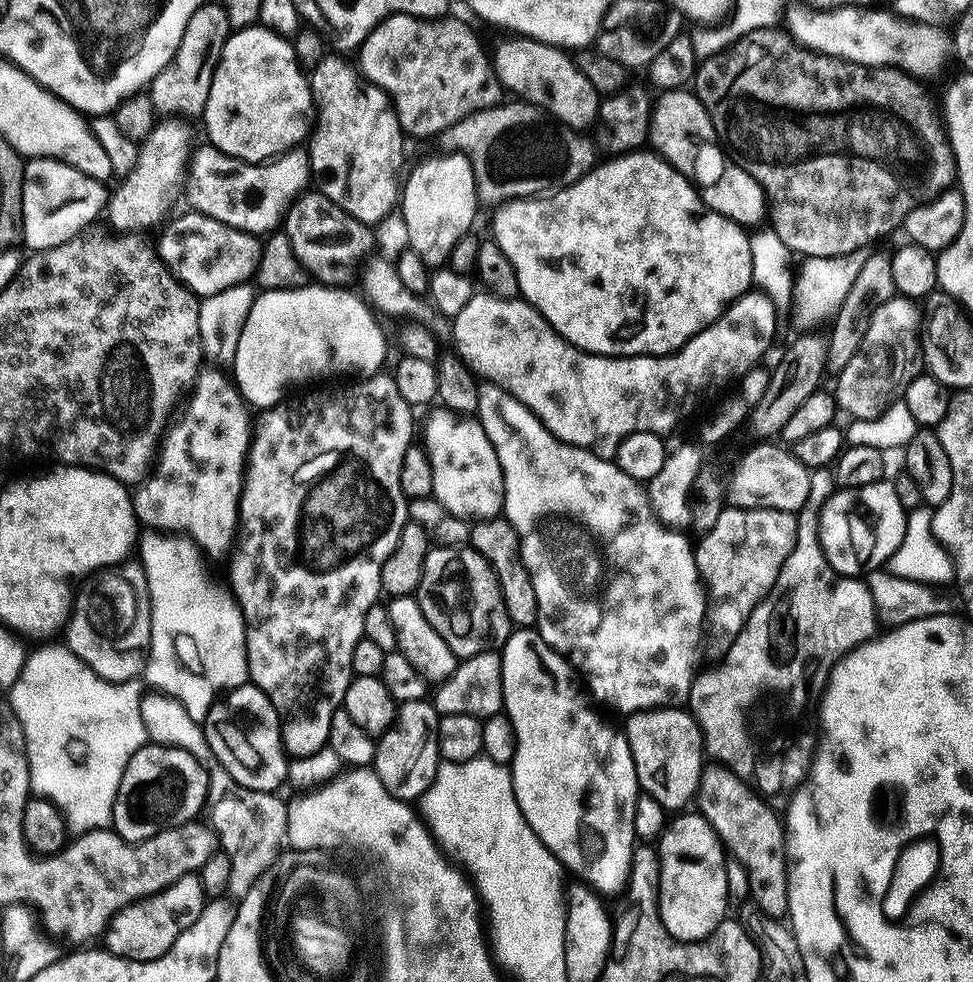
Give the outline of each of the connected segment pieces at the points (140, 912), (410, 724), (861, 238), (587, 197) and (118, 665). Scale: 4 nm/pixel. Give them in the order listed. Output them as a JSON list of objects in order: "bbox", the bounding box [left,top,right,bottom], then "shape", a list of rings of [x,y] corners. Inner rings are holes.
[{"bbox":[102,875,206,960],"shape":[[[199,875],[183,876],[178,878],[166,890],[154,893],[153,896],[144,896],[140,900],[128,904],[118,914],[112,916],[112,921],[102,936],[102,944],[107,951],[115,956],[127,960],[153,960],[170,946],[174,946],[174,938],[188,929],[202,914],[206,903],[206,893]]]},{"bbox":[371,699,442,802],"shape":[[[431,699],[406,702],[397,707],[394,722],[376,740],[376,757],[372,760],[371,767],[382,786],[386,786],[386,790],[394,798],[405,802],[419,801],[425,790],[432,785],[436,769],[442,763],[438,750],[440,717]]]},{"bbox":[694,28,957,257],"shape":[[[759,28],[735,40],[719,56],[699,61],[694,77],[694,91],[702,102],[716,136],[733,164],[746,170],[760,184],[766,201],[766,216],[772,223],[770,228],[776,237],[785,243],[792,254],[801,252],[801,257],[811,256],[850,256],[864,250],[867,244],[875,242],[879,236],[888,236],[904,223],[906,214],[917,204],[925,204],[957,183],[956,159],[948,146],[948,130],[944,126],[941,109],[932,101],[932,96],[923,88],[917,77],[909,76],[898,68],[867,68],[842,58],[827,56],[797,44],[787,31],[775,28]],[[912,187],[920,188],[912,196]]]},{"bbox":[490,150,753,356],"shape":[[[637,150],[627,152],[624,156],[613,156],[603,162],[597,163],[582,178],[578,178],[578,182],[565,184],[551,194],[541,194],[526,200],[510,200],[499,205],[493,211],[496,213],[492,216],[490,236],[502,254],[510,258],[510,266],[514,266],[514,274],[518,274],[520,296],[530,306],[534,306],[534,310],[538,310],[538,314],[542,314],[542,318],[546,318],[546,322],[550,322],[552,329],[566,342],[583,352],[593,352],[599,356],[667,356],[679,350],[691,336],[710,326],[730,304],[753,287],[750,236],[741,225],[707,208],[692,181],[674,170],[674,166],[667,164],[655,152]]]},{"bbox":[66,562,151,682],"shape":[[[136,562],[114,564],[93,572],[79,585],[66,625],[66,647],[103,680],[132,682],[148,663],[151,629],[150,590],[143,567]]]}]

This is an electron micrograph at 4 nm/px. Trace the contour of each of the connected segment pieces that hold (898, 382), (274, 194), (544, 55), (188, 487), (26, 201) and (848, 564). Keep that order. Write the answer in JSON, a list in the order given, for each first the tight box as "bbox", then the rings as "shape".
[{"bbox":[835,295,922,420],"shape":[[[894,295],[872,312],[858,354],[835,377],[836,406],[852,420],[872,418],[922,372],[922,312],[915,299]]]},{"bbox":[186,142,312,234],"shape":[[[207,142],[201,144],[201,148],[199,145],[193,151],[186,167],[188,200],[192,203],[189,205],[226,226],[253,234],[271,233],[281,227],[288,207],[309,187],[312,166],[303,147],[290,148],[281,156],[251,164],[228,156]]]},{"bbox":[494,38,601,130],"shape":[[[508,38],[505,44],[500,45],[494,52],[494,71],[501,85],[512,92],[517,92],[517,97],[523,98],[529,104],[545,109],[549,116],[568,128],[577,130],[588,130],[595,125],[600,115],[601,95],[590,86],[590,81],[586,79],[586,74],[578,70],[575,59],[565,49],[556,48],[552,44],[543,44],[537,40],[527,38]]]},{"bbox":[132,370,250,554],"shape":[[[204,370],[196,377],[195,385],[187,397],[188,413],[171,425],[163,437],[158,459],[148,479],[135,489],[132,496],[132,509],[136,511],[137,521],[141,525],[148,524],[144,526],[152,530],[186,533],[208,554],[227,553],[233,545],[238,526],[240,489],[250,443],[249,405],[244,403],[235,383],[227,375],[224,377],[218,373],[221,371],[212,371],[216,372]]]},{"bbox":[22,158,110,252],"shape":[[[32,158],[24,166],[24,184],[22,186],[22,240],[29,244],[32,252],[44,252],[54,246],[62,246],[62,242],[70,242],[70,238],[81,235],[96,219],[101,218],[110,195],[105,181],[95,180],[82,170],[74,170],[74,166],[63,164],[60,160]]]},{"bbox":[818,478,907,578],"shape":[[[883,478],[861,488],[841,487],[825,501],[818,513],[820,546],[835,572],[860,578],[887,565],[894,550],[898,550],[898,542],[902,542],[907,521],[891,479]]]}]

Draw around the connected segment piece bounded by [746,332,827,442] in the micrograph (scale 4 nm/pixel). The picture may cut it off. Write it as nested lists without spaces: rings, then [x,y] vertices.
[[[805,333],[789,346],[788,352],[780,356],[780,361],[770,368],[771,376],[769,385],[766,386],[762,398],[758,399],[746,421],[748,432],[760,442],[768,442],[779,437],[782,426],[786,426],[786,421],[794,415],[794,410],[806,402],[806,398],[819,389],[822,374],[825,375],[827,369],[827,343],[818,334]]]

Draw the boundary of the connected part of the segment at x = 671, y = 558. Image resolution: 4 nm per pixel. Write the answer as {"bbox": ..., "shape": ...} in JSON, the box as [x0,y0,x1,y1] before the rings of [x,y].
{"bbox":[474,382,706,714],"shape":[[[484,382],[479,385],[474,416],[480,421],[482,430],[486,430],[486,438],[490,438],[490,446],[494,446],[498,454],[498,462],[502,466],[504,475],[502,512],[518,534],[522,562],[530,574],[534,595],[538,597],[535,631],[539,632],[540,637],[579,673],[593,701],[601,700],[606,707],[613,708],[616,712],[624,712],[623,714],[645,712],[647,708],[671,708],[683,705],[692,688],[694,679],[692,666],[696,662],[696,646],[699,642],[701,645],[706,620],[706,598],[696,573],[696,553],[693,543],[688,542],[683,531],[666,528],[656,519],[652,508],[648,505],[648,493],[641,481],[630,478],[630,474],[622,471],[612,460],[598,458],[587,448],[567,444],[554,434],[550,434],[550,430],[546,430],[544,423],[525,404],[518,402],[518,398],[514,398],[497,384]]]}

